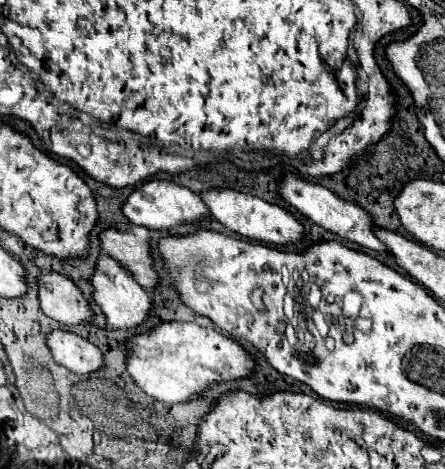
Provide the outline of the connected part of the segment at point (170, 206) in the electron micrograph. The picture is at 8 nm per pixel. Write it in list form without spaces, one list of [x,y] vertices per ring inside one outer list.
[[[148,180],[144,184],[140,184],[122,204],[122,212],[124,216],[144,228],[156,228],[156,230],[168,230],[180,222],[194,222],[200,220],[202,216],[208,214],[208,208],[202,204],[202,200],[198,198],[198,194],[194,194],[192,190],[176,184],[176,182],[168,182],[168,180]]]

